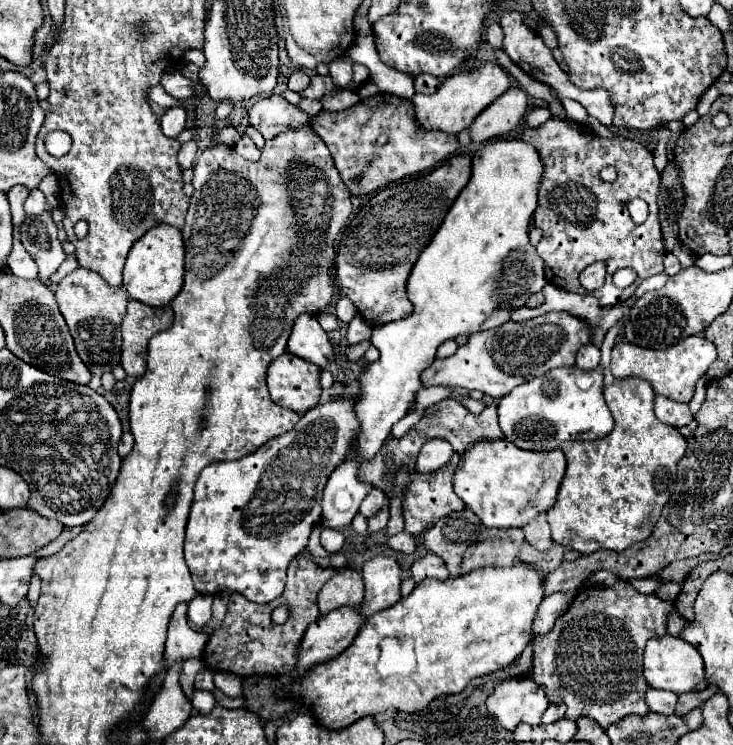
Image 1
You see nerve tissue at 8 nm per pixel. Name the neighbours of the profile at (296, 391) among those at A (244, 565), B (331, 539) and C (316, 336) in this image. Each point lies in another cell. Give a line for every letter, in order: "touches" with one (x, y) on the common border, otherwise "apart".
A: touches (310, 409)
B: apart
C: touches (305, 359)

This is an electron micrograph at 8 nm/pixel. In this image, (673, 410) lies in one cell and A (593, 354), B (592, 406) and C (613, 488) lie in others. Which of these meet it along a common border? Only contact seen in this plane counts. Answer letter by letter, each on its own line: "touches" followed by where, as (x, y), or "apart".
A: apart
B: apart
C: touches (660, 419)

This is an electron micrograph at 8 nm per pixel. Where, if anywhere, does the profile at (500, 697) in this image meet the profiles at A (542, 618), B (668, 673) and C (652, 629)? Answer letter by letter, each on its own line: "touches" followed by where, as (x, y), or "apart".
A: apart
B: apart
C: touches (542, 688)

